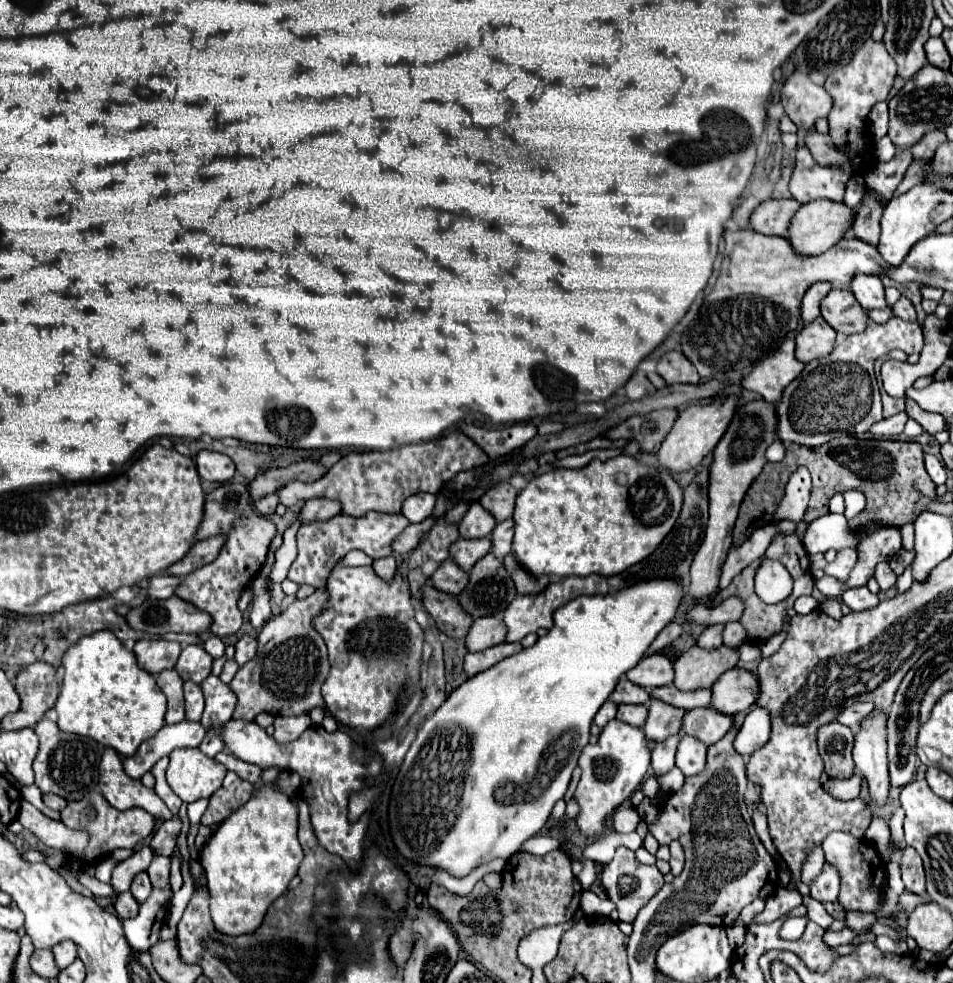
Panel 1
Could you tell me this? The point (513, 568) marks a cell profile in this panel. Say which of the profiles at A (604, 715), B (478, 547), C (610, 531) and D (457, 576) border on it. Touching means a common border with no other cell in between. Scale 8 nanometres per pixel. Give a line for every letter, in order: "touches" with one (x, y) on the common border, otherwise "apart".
A: apart
B: apart
C: touches (526, 569)
D: apart

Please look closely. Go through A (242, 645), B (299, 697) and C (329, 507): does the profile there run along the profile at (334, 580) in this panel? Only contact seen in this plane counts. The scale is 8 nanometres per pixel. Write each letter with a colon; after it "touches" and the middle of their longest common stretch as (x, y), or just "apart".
A: apart
B: touches (326, 645)
C: apart

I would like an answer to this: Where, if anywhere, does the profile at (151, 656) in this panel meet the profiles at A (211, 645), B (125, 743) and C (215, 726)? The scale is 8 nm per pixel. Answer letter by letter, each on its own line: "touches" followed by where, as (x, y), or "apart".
A: apart
B: touches (139, 666)
C: apart

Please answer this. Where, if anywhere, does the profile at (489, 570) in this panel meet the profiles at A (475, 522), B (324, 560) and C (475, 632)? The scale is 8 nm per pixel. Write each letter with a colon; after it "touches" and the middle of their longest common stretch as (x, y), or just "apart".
A: apart
B: apart
C: touches (488, 616)

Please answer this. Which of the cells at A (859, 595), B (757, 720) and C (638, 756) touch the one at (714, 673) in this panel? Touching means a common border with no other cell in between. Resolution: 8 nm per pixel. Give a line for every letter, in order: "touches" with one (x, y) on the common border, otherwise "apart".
A: apart
B: apart
C: apart

